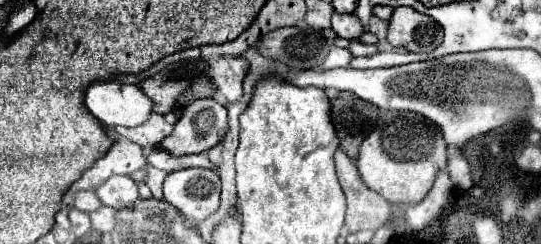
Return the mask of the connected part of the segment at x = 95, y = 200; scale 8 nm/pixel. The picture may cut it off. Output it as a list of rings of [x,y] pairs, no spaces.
[[[79,191],[75,195],[75,207],[79,211],[93,213],[93,211],[97,211],[101,207],[101,201],[99,201],[99,197],[97,197],[95,191]]]

